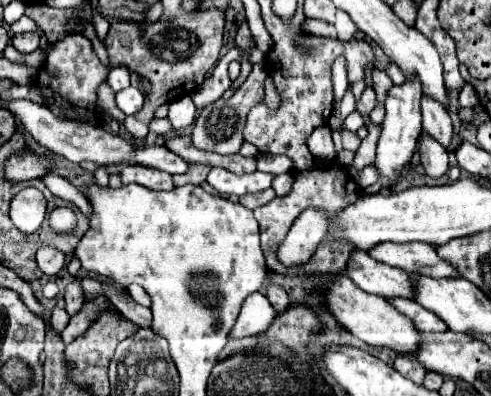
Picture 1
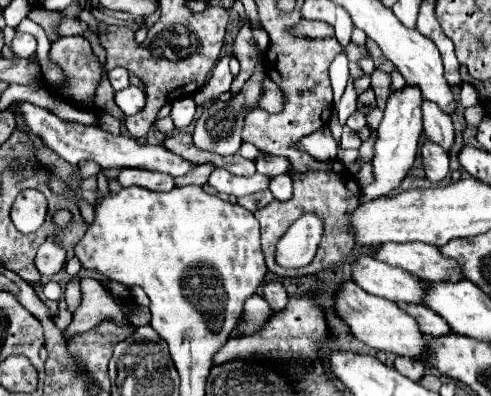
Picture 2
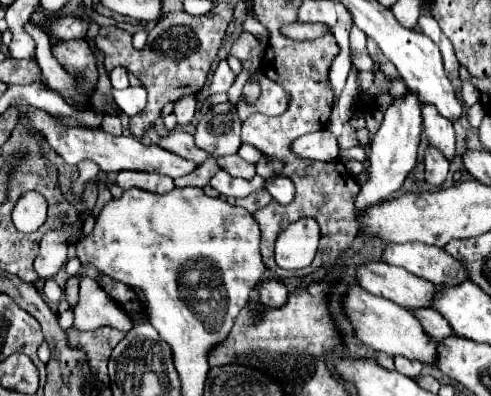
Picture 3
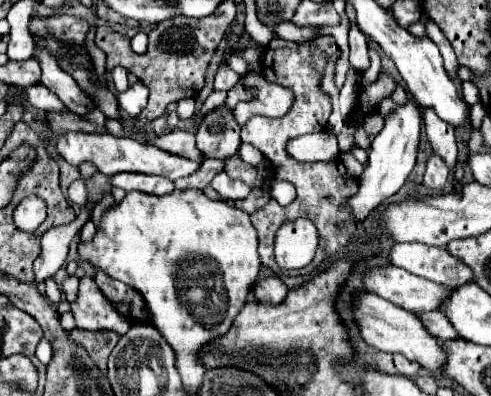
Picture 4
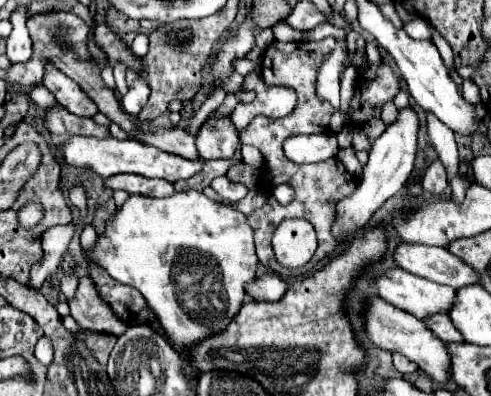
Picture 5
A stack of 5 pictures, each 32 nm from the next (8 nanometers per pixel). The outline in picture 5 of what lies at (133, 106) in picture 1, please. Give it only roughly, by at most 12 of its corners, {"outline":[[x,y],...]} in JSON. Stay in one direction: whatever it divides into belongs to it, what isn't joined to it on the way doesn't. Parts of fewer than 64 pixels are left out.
{"outline":[[142,78],[120,98],[124,112],[136,118],[150,96]]}

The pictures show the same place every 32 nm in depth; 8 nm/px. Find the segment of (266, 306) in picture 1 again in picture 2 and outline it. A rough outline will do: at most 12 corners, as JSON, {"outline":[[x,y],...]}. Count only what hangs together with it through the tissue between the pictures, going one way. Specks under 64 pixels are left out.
{"outline":[[260,294],[244,302],[238,334],[262,330],[274,310]]}

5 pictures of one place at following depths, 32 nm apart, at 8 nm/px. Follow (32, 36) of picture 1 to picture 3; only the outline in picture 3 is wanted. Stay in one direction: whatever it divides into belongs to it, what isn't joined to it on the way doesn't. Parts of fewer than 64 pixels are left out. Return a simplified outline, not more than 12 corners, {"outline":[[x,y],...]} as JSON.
{"outline":[[6,10],[6,22],[14,36],[12,58],[34,58],[36,42],[20,26],[18,14]]}

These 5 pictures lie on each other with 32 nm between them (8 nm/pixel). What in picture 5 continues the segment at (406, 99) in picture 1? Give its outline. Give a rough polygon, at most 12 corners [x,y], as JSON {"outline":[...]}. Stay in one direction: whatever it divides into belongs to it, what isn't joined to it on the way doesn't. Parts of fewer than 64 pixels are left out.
{"outline":[[412,106],[374,140],[352,196],[338,202],[334,236],[348,236],[414,170]]}

